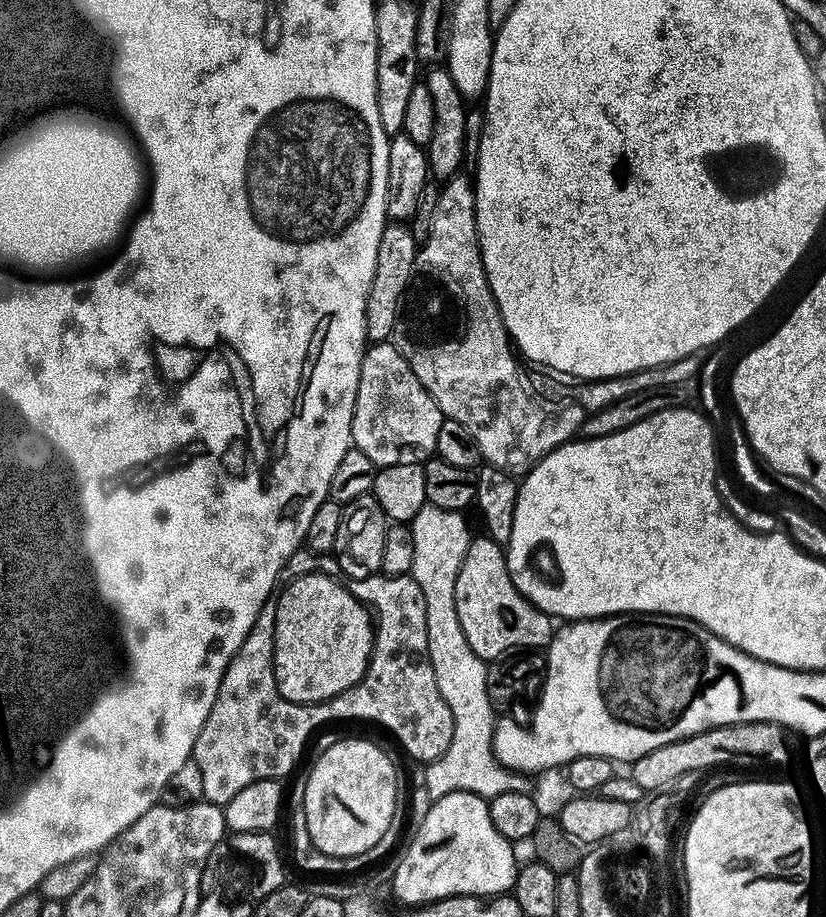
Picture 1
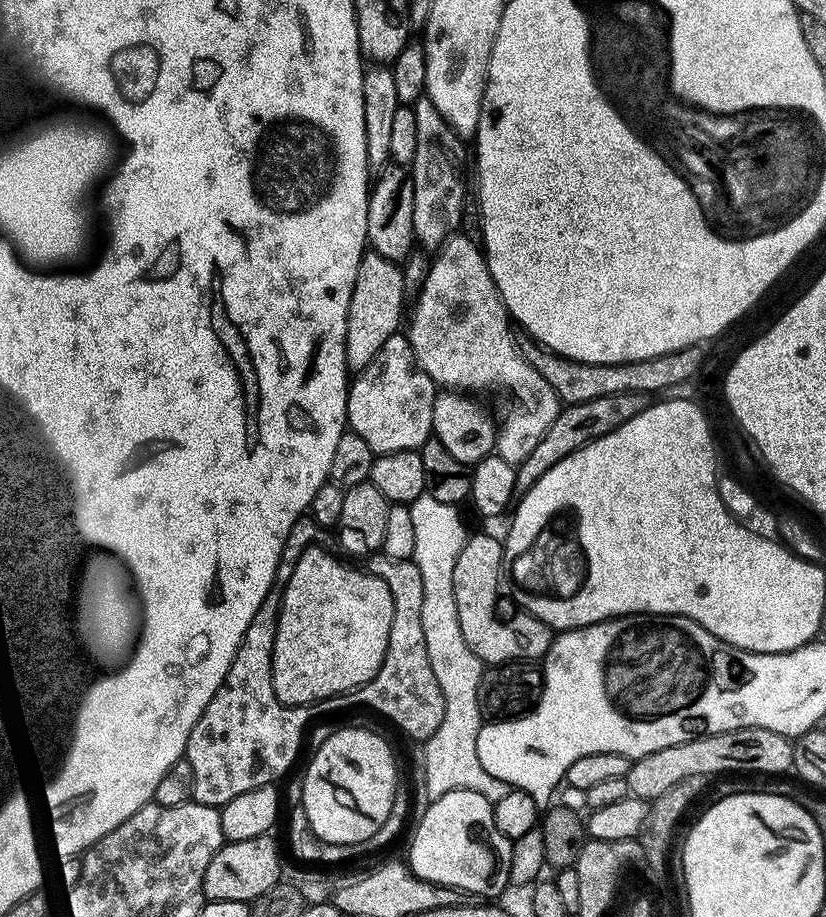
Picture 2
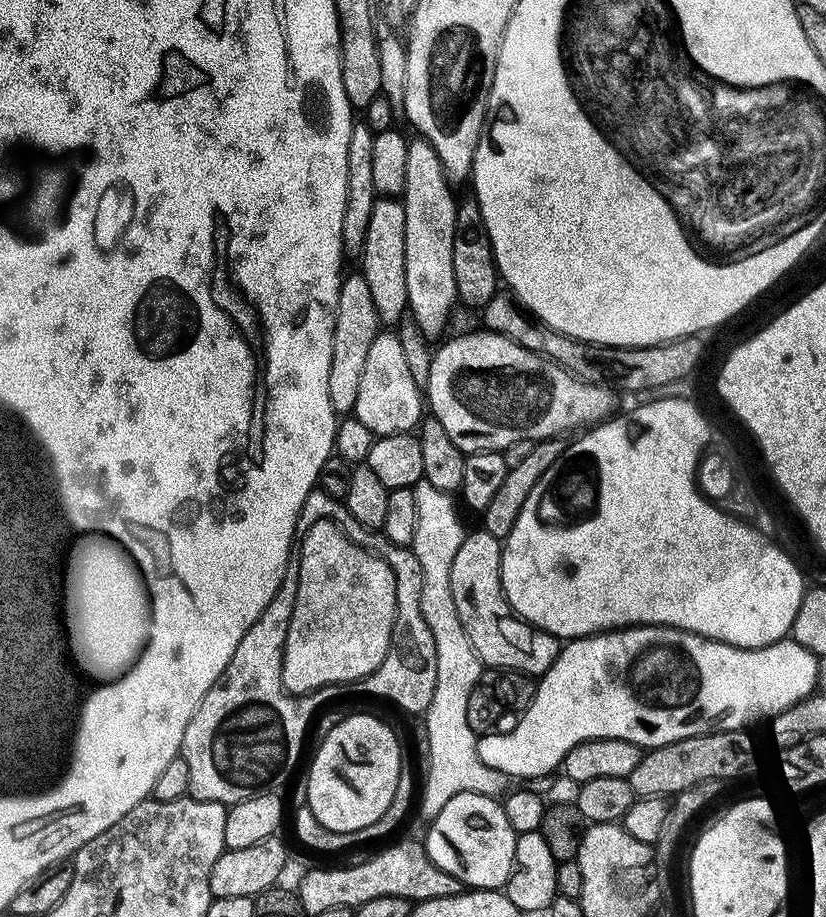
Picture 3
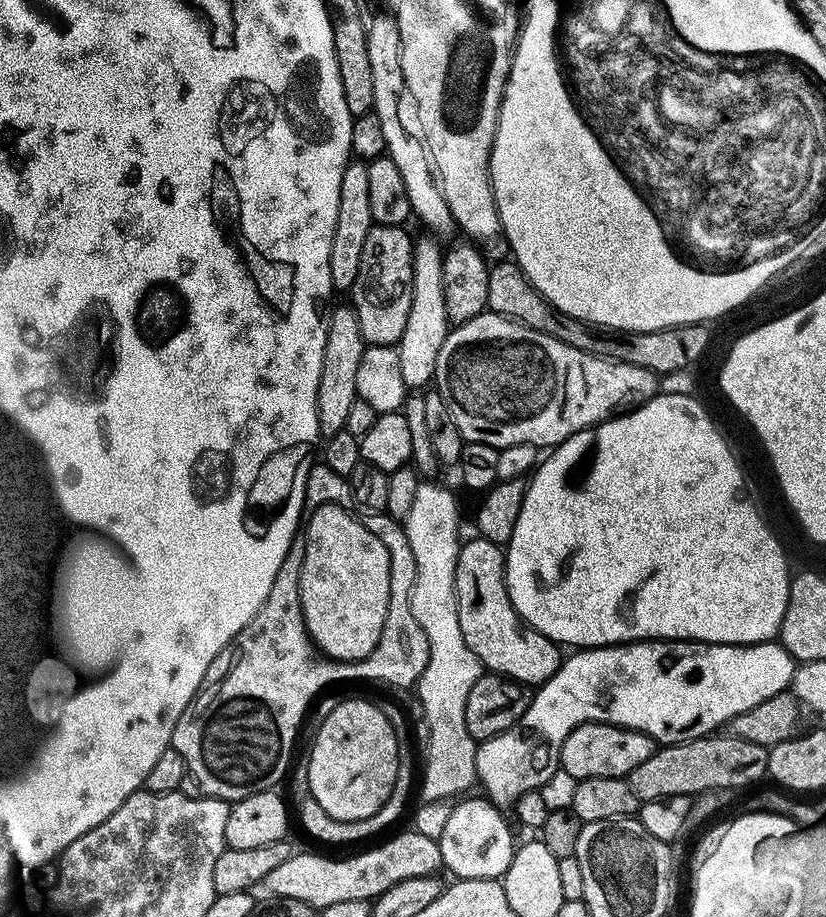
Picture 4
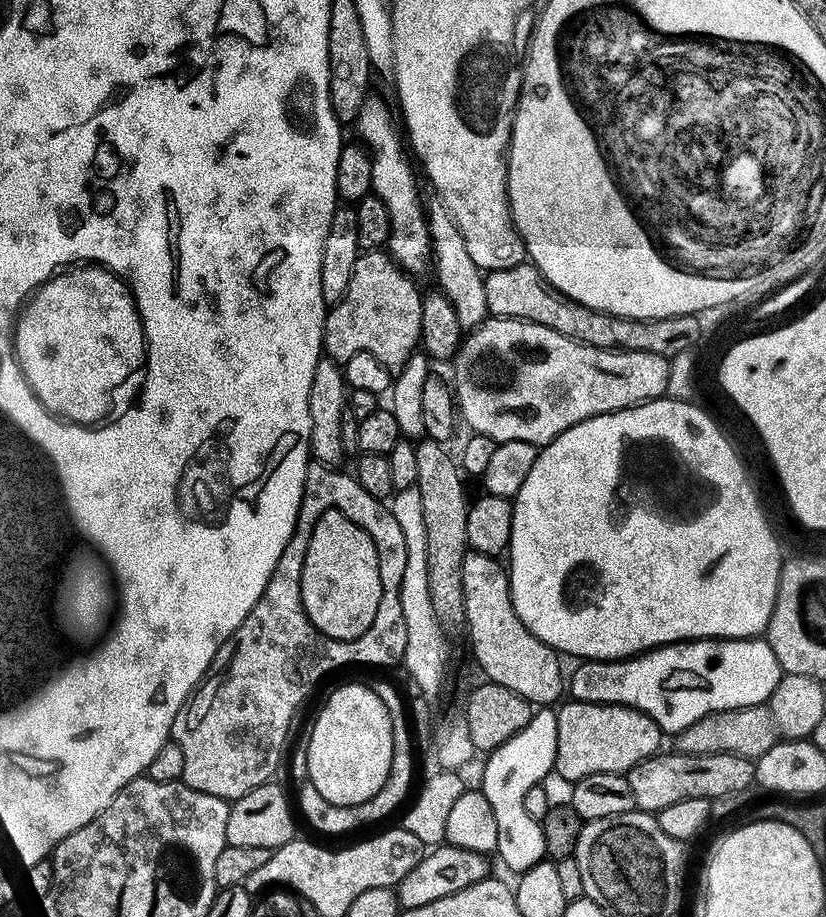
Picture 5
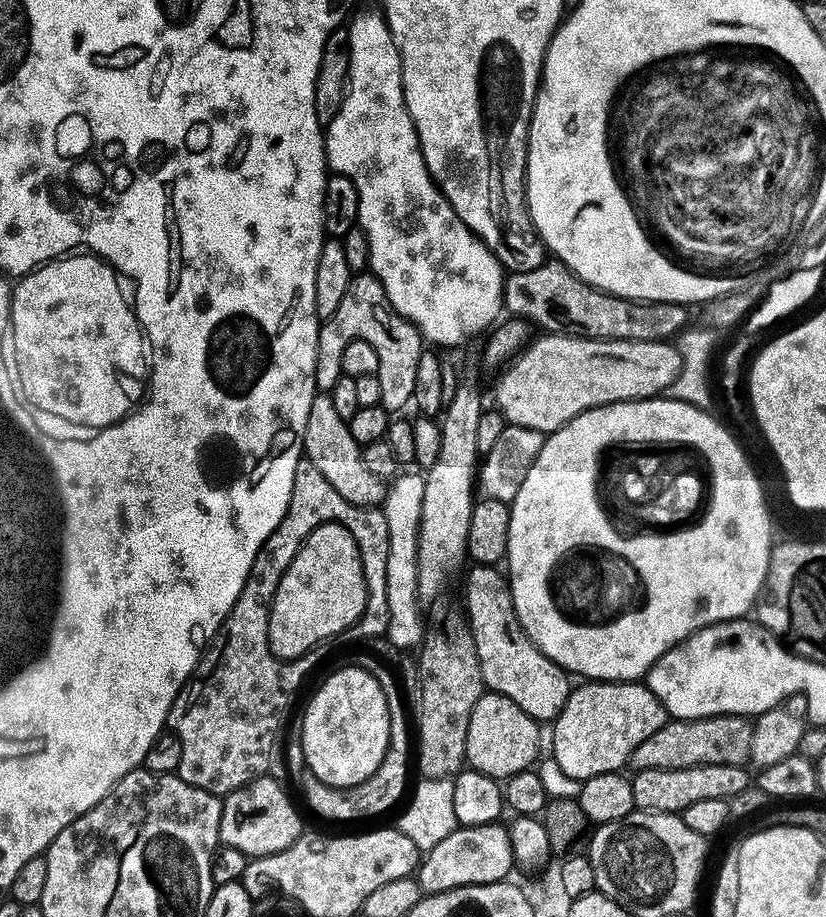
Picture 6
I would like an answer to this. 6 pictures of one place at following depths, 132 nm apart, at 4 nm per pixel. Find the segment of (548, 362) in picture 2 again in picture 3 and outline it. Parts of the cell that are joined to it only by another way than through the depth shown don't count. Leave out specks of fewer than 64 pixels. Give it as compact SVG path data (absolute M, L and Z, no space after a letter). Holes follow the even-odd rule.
M511 294L492 296L490 302L484 305L482 315L484 315L483 327L487 331L502 334L506 338L510 338L510 342L518 342L518 346L522 346L539 356L545 356L548 360L553 360L555 364L565 368L577 380L585 380L587 384L602 384L613 390L621 388L624 392L647 394L651 390L652 384L668 383L668 380L677 381L691 377L701 367L702 361L705 359L703 357L704 344L700 341L703 339L699 335L683 336L681 340L669 340L668 345L662 349L658 349L654 344L645 348L605 348L602 344L587 344L585 340L575 340L537 320Z

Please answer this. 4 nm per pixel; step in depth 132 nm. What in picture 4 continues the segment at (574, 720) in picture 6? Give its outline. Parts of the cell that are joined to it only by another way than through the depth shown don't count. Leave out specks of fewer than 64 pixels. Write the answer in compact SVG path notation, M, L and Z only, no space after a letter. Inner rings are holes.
M580 724L569 734L566 742L562 742L558 764L578 782L599 776L627 777L634 766L642 766L642 762L646 762L646 758L650 758L657 747L656 741L646 734L619 728L617 724Z

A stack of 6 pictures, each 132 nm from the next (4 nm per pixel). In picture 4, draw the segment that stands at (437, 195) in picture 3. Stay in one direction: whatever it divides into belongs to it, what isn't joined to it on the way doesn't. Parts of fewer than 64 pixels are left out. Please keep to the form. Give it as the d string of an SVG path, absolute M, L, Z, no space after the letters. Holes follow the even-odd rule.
M417 239L412 249L414 282L412 283L410 318L406 318L406 330L398 345L398 362L402 366L402 382L409 390L424 390L433 383L438 350L442 350L442 342L446 342L450 331L444 305L444 283L442 282L444 252L442 248L439 248L441 245L435 239L427 239Z

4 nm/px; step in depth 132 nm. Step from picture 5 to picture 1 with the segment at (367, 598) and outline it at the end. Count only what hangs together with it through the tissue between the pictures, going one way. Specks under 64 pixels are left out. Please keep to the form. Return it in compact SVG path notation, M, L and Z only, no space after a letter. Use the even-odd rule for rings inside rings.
M317 570L297 580L287 581L279 589L274 622L272 669L282 698L295 704L323 704L350 690L366 674L374 650L376 626L367 604L351 590L339 584L327 571Z

